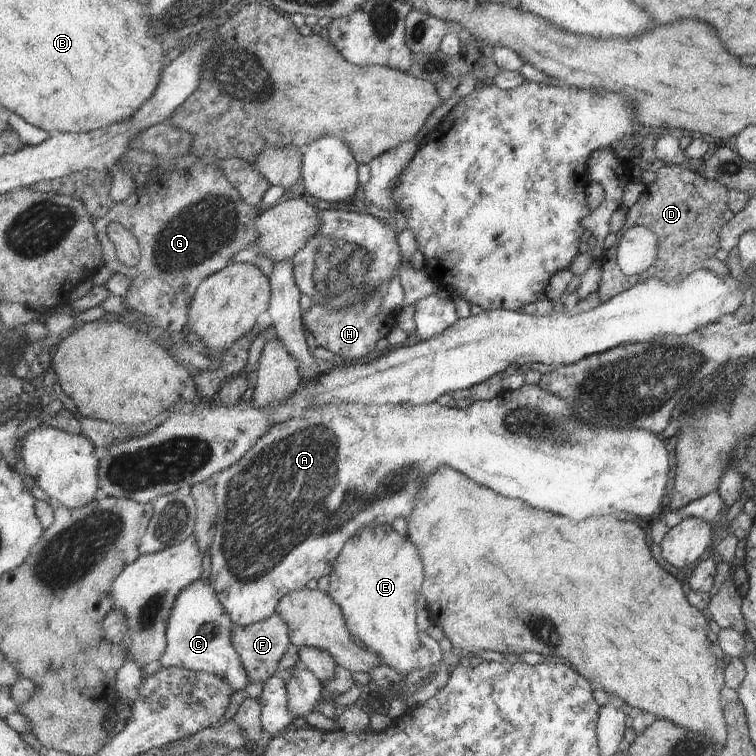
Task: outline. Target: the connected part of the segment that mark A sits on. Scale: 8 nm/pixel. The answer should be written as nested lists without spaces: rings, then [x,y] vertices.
[[[525,382],[514,391],[501,391],[489,400],[474,402],[468,408],[447,407],[433,401],[426,405],[366,405],[365,403],[341,403],[335,407],[312,409],[302,413],[295,419],[280,423],[259,439],[252,449],[237,464],[215,475],[216,501],[219,505],[219,516],[216,522],[217,533],[212,542],[210,581],[216,590],[221,604],[232,617],[232,622],[240,627],[248,627],[267,620],[277,610],[280,600],[290,592],[304,589],[307,582],[319,580],[333,572],[334,564],[341,554],[345,543],[355,536],[362,528],[372,524],[390,525],[403,518],[407,520],[412,515],[416,505],[416,496],[424,487],[425,478],[431,476],[441,466],[457,468],[465,472],[471,480],[485,484],[485,488],[493,488],[493,492],[501,492],[501,496],[525,500],[525,504],[533,504],[533,508],[541,508],[553,514],[567,516],[569,520],[583,520],[587,516],[609,516],[615,512],[626,512],[631,519],[651,518],[651,514],[661,504],[667,486],[669,472],[668,452],[659,440],[659,436],[651,431],[640,428],[592,427],[585,421],[574,419],[570,404],[565,398],[547,392],[537,385],[527,385]]]

